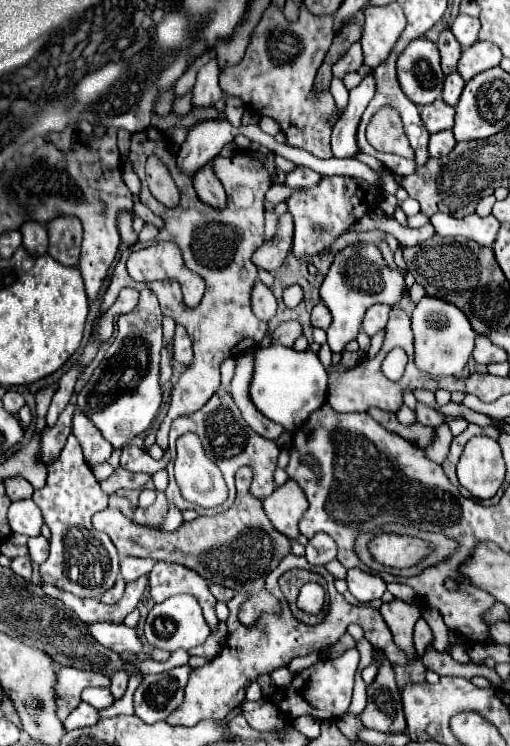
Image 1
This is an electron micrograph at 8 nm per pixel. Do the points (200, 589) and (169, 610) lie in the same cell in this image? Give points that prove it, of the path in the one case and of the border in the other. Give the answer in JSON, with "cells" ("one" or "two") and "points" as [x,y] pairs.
{"cells":"two","points":[[155,603],[164,602],[167,598],[172,598],[182,593],[190,594],[201,605],[203,616],[207,624],[212,628],[212,631]]}

